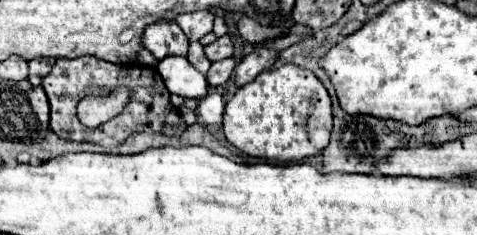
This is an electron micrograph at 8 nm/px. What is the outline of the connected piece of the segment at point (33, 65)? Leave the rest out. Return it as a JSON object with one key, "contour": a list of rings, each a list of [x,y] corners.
{"contour":[[[52,57],[52,59],[32,59],[32,61],[28,63],[28,67],[30,67],[30,77],[28,77],[28,81],[30,81],[32,85],[40,85],[40,81],[50,73],[54,61],[56,61],[54,57]]]}

